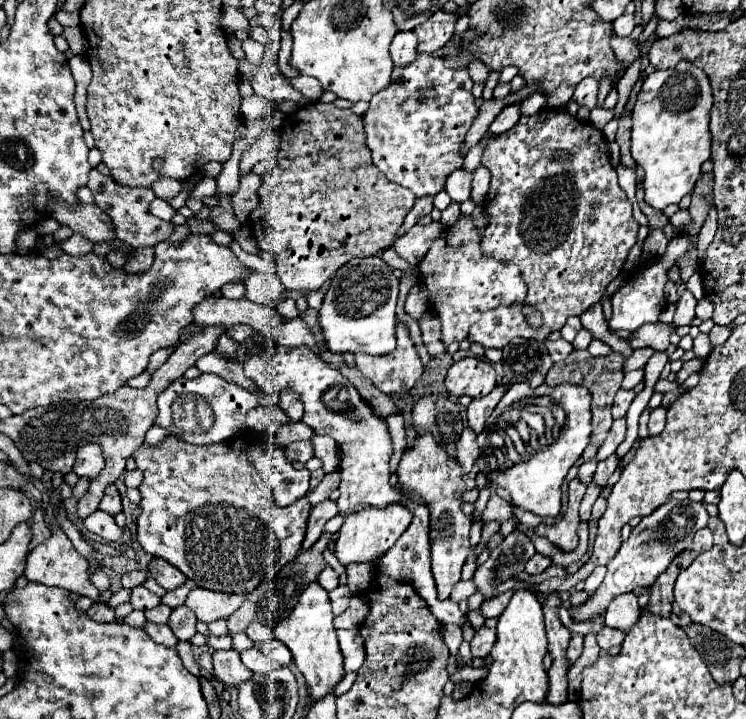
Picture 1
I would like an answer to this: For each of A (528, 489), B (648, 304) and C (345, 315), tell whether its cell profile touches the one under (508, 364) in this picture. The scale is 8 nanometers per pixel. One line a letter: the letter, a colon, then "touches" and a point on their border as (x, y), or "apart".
A: touches (527, 382)
B: apart
C: apart

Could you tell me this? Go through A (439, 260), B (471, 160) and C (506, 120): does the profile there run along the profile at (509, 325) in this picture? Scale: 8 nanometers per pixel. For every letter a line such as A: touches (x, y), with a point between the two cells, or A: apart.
A: touches (514, 266)
B: touches (481, 153)
C: touches (505, 130)

